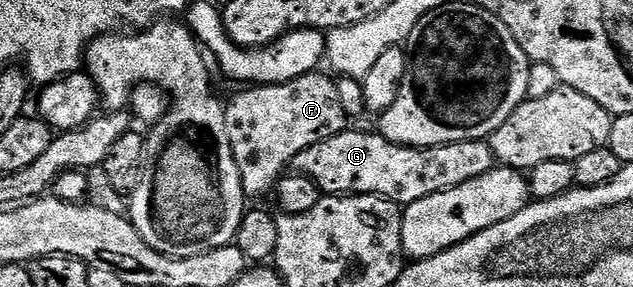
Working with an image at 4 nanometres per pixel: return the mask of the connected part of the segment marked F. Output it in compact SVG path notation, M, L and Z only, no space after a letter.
M315 70L283 84L246 86L228 100L228 142L232 146L232 158L236 158L247 197L273 193L300 150L347 131L348 109L344 102L340 102L338 80L323 72Z

